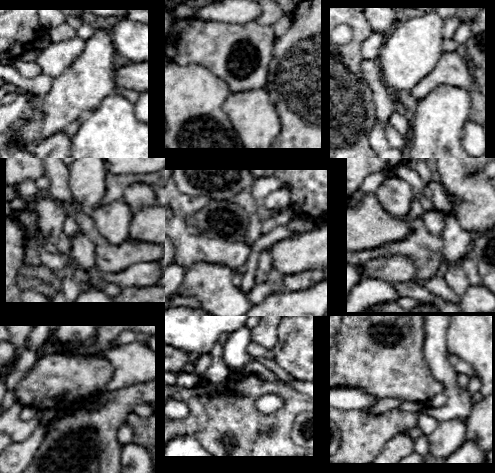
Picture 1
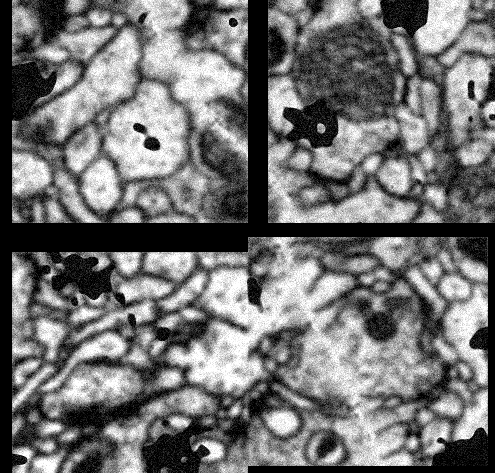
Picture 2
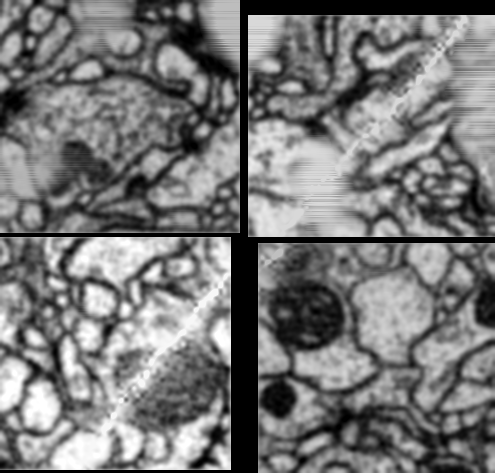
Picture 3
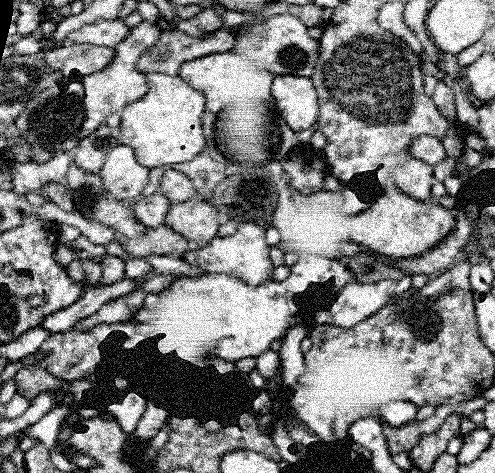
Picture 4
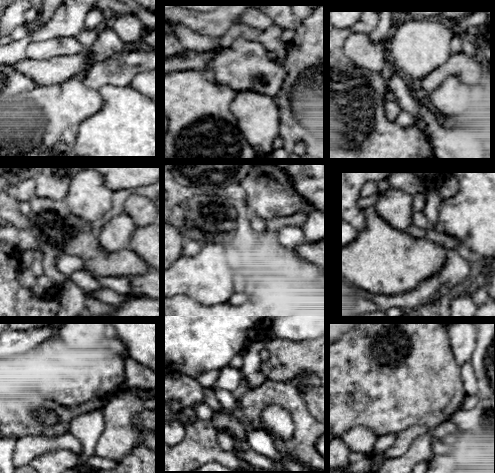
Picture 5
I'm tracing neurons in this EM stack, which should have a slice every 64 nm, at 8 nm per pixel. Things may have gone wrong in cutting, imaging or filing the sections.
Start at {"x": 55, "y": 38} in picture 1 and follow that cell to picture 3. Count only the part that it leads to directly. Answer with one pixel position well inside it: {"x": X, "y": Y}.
{"x": 451, "y": 422}

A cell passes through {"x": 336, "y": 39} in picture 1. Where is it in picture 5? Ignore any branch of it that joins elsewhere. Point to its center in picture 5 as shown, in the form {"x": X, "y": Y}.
{"x": 358, "y": 48}

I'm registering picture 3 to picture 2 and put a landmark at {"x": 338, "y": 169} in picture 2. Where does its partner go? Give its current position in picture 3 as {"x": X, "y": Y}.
{"x": 158, "y": 297}

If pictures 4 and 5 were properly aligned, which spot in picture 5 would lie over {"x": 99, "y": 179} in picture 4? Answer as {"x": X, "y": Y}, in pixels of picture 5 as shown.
{"x": 61, "y": 204}

